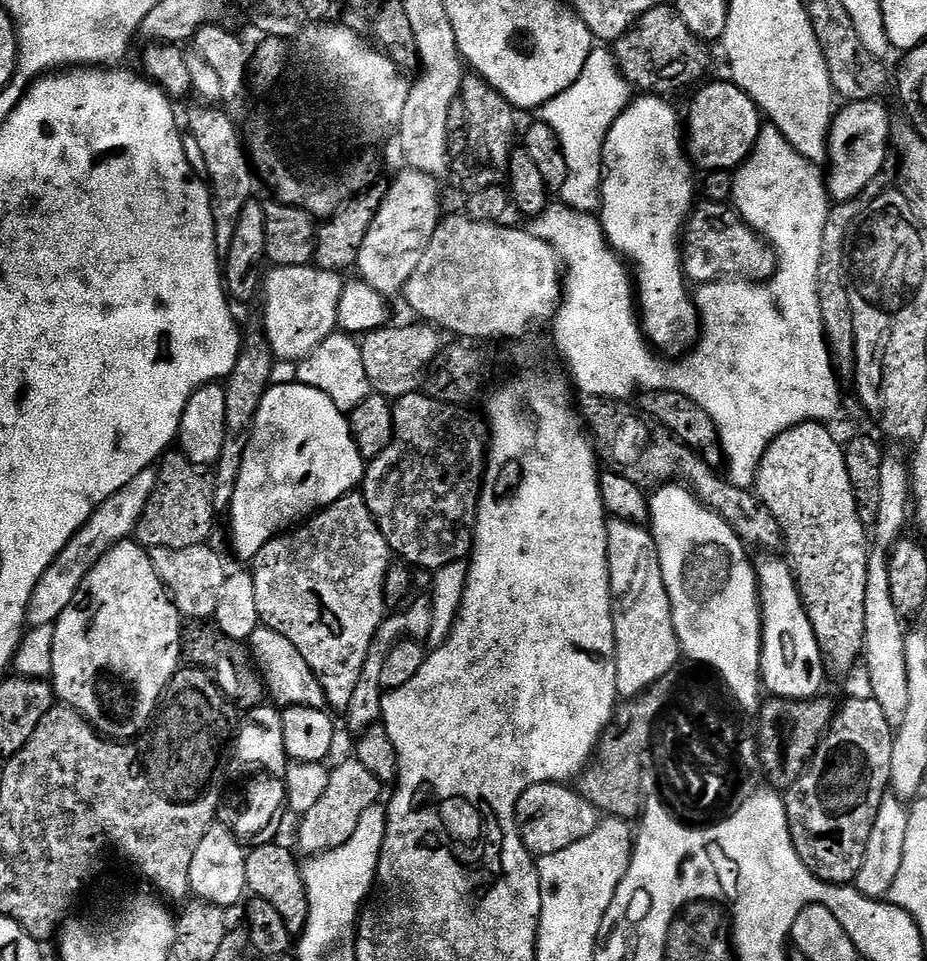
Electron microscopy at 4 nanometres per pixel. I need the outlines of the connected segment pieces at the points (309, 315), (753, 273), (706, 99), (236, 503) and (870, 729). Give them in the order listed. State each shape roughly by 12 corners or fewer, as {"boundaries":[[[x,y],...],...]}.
{"boundaries":[[[273,267],[262,335],[305,360],[337,331],[345,277]],[[700,202],[680,262],[696,286],[768,282],[775,252],[727,203]],[[705,83],[686,112],[686,155],[731,173],[762,113],[738,85]],[[271,385],[226,513],[251,562],[361,487],[348,417]],[[839,705],[784,809],[798,858],[851,885],[892,783],[894,726]]]}

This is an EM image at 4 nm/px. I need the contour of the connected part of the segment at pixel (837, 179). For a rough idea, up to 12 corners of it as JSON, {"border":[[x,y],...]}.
{"border":[[879,99],[832,118],[826,183],[852,202],[890,156],[894,127]]}

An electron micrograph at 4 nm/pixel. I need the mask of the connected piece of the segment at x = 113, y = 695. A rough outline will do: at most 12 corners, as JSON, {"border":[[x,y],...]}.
{"border":[[131,539],[56,623],[55,699],[101,736],[153,723],[182,617]]}

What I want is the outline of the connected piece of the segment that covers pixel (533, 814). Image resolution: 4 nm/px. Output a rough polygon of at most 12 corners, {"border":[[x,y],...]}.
{"border":[[563,783],[530,786],[516,835],[533,858],[590,838],[596,807]]}

